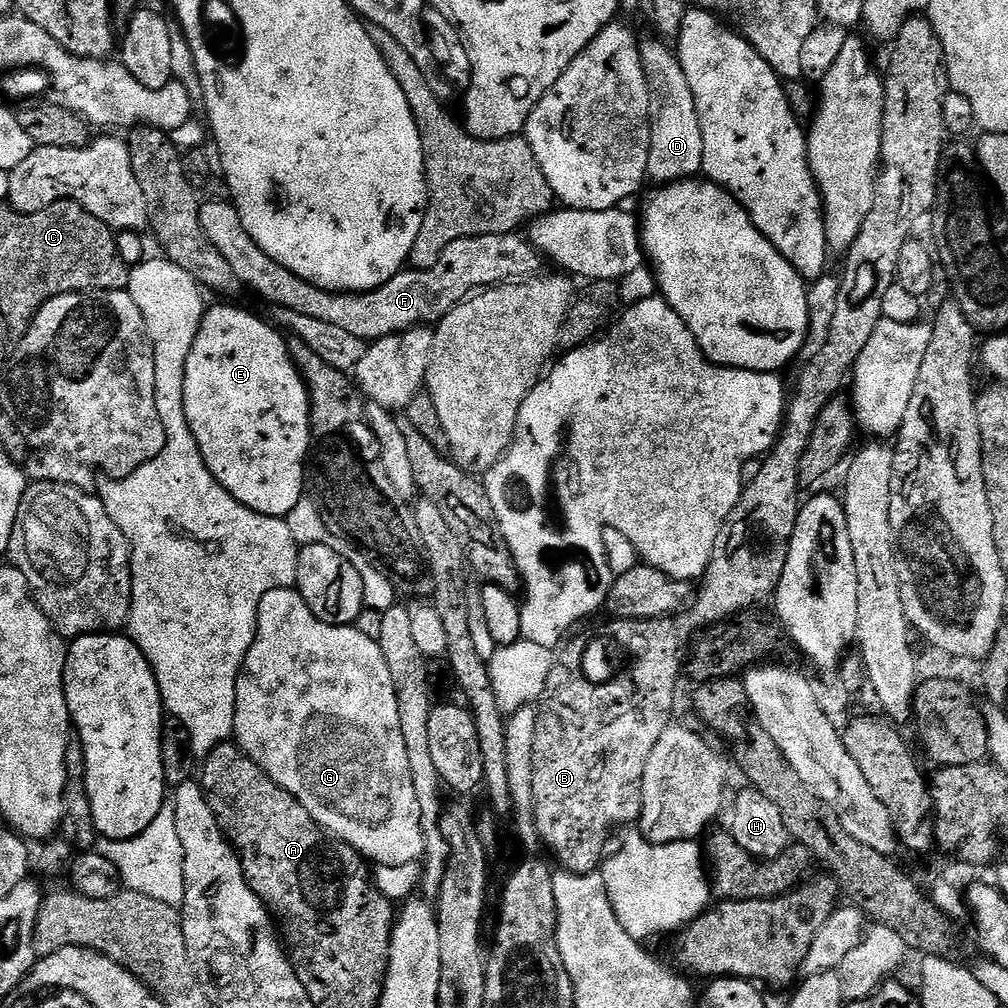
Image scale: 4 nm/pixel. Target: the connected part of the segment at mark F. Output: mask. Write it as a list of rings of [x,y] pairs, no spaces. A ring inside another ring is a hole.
[[[227,199],[224,200],[212,200],[209,204],[207,202],[201,203],[200,221],[202,222],[202,230],[206,230],[206,238],[210,238],[210,242],[214,242],[214,246],[218,246],[222,258],[226,258],[226,262],[230,262],[230,267],[234,269],[234,274],[239,278],[241,285],[245,289],[253,288],[262,299],[269,300],[269,305],[277,308],[288,308],[298,314],[306,314],[306,318],[318,318],[318,322],[327,322],[330,326],[338,326],[342,330],[346,330],[346,334],[354,334],[354,338],[365,342],[381,340],[387,336],[405,332],[410,328],[435,326],[439,324],[442,317],[450,314],[450,310],[463,304],[473,294],[509,282],[530,280],[534,276],[541,275],[542,272],[542,268],[540,268],[541,253],[537,252],[523,235],[510,232],[506,234],[482,234],[481,236],[463,236],[450,242],[446,246],[446,250],[442,250],[442,254],[438,258],[438,262],[434,262],[434,266],[430,266],[426,270],[399,272],[397,276],[390,278],[390,282],[386,282],[369,292],[327,292],[294,274],[290,274],[290,270],[286,270],[286,266],[274,262],[274,258],[267,256],[258,246],[258,242],[254,242],[254,238],[250,238],[250,234],[246,234],[246,226],[242,226],[242,218],[238,214],[236,205]]]

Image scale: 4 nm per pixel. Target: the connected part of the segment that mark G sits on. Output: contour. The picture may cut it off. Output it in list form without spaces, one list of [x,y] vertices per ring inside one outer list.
[[[279,588],[267,592],[258,606],[256,637],[246,654],[236,686],[234,740],[240,751],[247,754],[275,784],[282,786],[282,790],[289,792],[316,819],[316,823],[325,833],[353,845],[356,851],[373,865],[402,866],[403,863],[414,863],[423,857],[426,830],[420,824],[420,819],[425,814],[420,809],[420,799],[414,786],[410,754],[406,754],[406,738],[402,738],[402,718],[398,718],[398,694],[394,690],[390,666],[386,666],[379,639],[372,637],[371,640],[366,633],[359,632],[358,629],[356,626],[322,622],[310,610],[310,606],[306,606],[302,594],[295,588]]]

